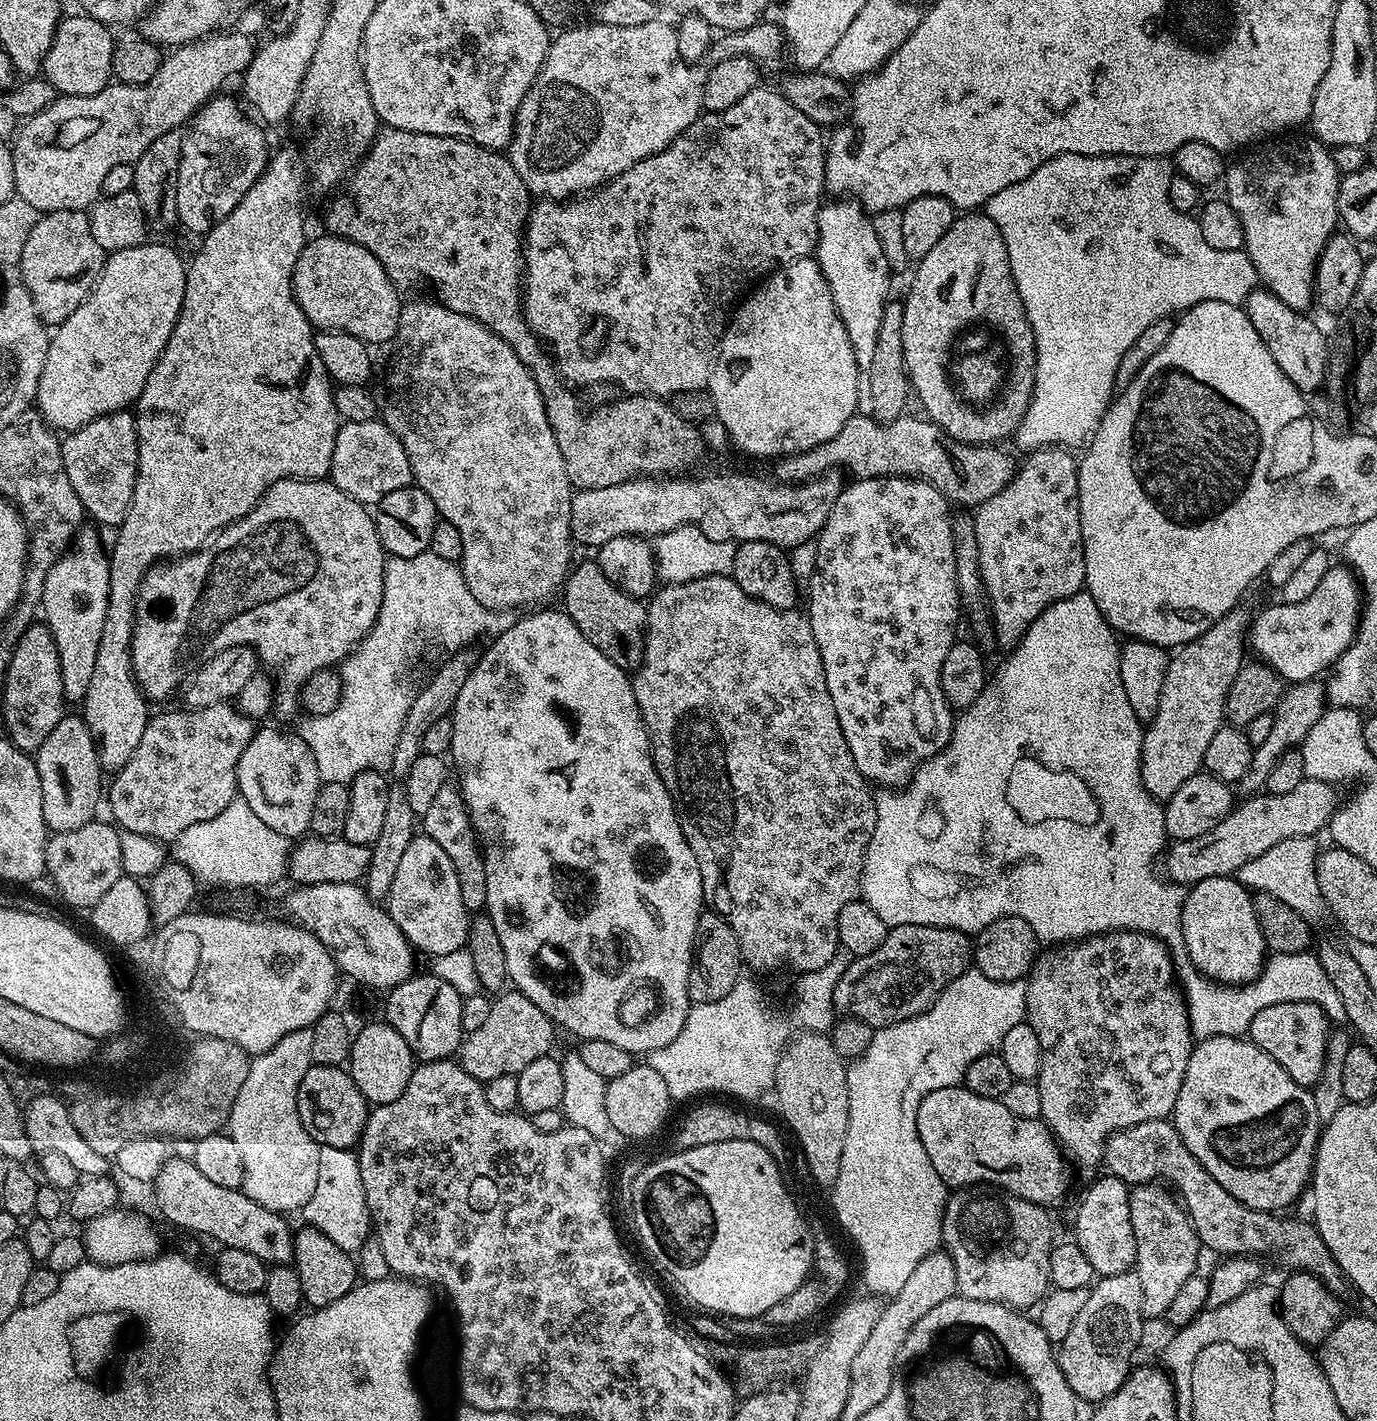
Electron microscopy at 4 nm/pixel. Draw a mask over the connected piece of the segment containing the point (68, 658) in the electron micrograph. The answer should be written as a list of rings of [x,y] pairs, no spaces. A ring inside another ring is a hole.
[[[95,527],[77,531],[69,549],[54,562],[46,574],[40,608],[43,623],[48,625],[58,646],[58,662],[62,662],[62,690],[65,701],[82,702],[90,690],[94,662],[98,658],[98,642],[102,642],[102,626],[106,626],[106,606],[110,594],[110,556],[100,541]]]

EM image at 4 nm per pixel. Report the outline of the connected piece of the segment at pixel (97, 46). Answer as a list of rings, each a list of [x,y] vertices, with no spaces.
[[[65,15],[61,19],[42,65],[43,79],[49,80],[62,96],[98,94],[98,90],[108,87],[113,79],[112,55],[116,45],[113,29],[93,16],[79,15]]]

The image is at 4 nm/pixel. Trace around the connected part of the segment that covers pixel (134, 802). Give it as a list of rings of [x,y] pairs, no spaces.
[[[231,703],[215,704],[205,708],[181,707],[181,712],[160,712],[151,717],[142,733],[138,750],[111,777],[112,789],[106,792],[106,808],[112,811],[111,819],[125,832],[142,834],[161,842],[174,842],[182,830],[190,830],[197,822],[206,822],[214,814],[222,814],[238,794],[236,771],[242,750],[250,746],[250,738],[258,731],[257,725],[244,716]]]

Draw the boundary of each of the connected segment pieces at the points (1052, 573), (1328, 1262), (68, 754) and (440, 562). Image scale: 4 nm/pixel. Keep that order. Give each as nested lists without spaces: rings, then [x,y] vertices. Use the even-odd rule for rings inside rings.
[[[1037,448],[1017,467],[1012,481],[994,498],[975,509],[974,519],[978,534],[978,562],[988,595],[990,619],[995,639],[1007,646],[1015,646],[1026,630],[1054,602],[1070,598],[1085,587],[1084,543],[1080,529],[1078,506],[1078,460],[1067,448]]]
[[[1167,1119],[1138,1122],[1138,1126],[1115,1132],[1104,1144],[1102,1164],[1111,1175],[1129,1186],[1163,1182],[1175,1189],[1180,1203],[1192,1219],[1196,1237],[1207,1251],[1209,1248],[1212,1252],[1221,1252],[1219,1255],[1224,1258],[1265,1258],[1271,1252],[1280,1252],[1280,1260],[1288,1270],[1313,1272],[1333,1294],[1341,1298],[1347,1297],[1347,1292],[1350,1292],[1347,1276],[1309,1221],[1307,1224],[1304,1220],[1288,1220],[1283,1224],[1279,1215],[1257,1212],[1255,1208],[1238,1202],[1238,1198],[1223,1188],[1204,1169],[1202,1162],[1190,1154],[1175,1124]]]
[[[65,714],[35,752],[34,759],[38,782],[42,782],[42,814],[53,833],[78,830],[97,819],[96,807],[102,804],[100,752],[83,715]]]
[[[431,551],[418,554],[414,558],[398,558],[397,556],[388,556],[384,561],[384,593],[382,594],[382,606],[378,610],[378,618],[374,622],[374,626],[365,636],[364,640],[356,646],[342,661],[338,668],[338,678],[342,682],[344,689],[342,690],[342,698],[338,702],[338,706],[334,706],[334,710],[330,710],[330,714],[318,714],[317,716],[308,716],[301,722],[298,727],[298,735],[306,742],[306,746],[310,746],[310,754],[314,754],[314,762],[318,762],[318,774],[323,783],[342,783],[351,785],[352,779],[363,772],[384,772],[390,769],[391,759],[394,758],[394,748],[398,743],[398,738],[402,732],[402,726],[406,720],[407,711],[410,710],[411,702],[415,699],[418,684],[412,681],[412,671],[416,668],[416,663],[424,656],[424,647],[427,644],[433,644],[436,648],[445,648],[445,653],[451,654],[459,652],[465,646],[475,645],[476,636],[488,636],[495,638],[501,632],[510,630],[510,626],[514,626],[518,616],[512,610],[493,610],[482,606],[482,602],[478,602],[478,598],[474,598],[474,594],[470,594],[470,586],[466,586],[466,578],[459,563],[452,563],[443,558],[438,558],[437,554]]]

